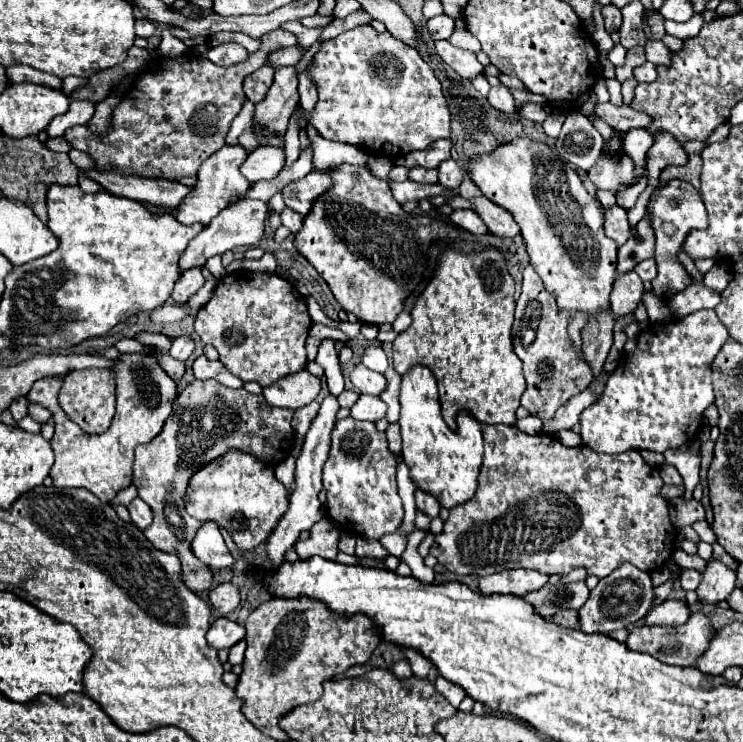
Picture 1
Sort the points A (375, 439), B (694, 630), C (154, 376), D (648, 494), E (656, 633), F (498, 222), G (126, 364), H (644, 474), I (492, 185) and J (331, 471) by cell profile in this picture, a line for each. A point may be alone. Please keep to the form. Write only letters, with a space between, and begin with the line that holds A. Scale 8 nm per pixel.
A J
B E
C G
D H
F
I

